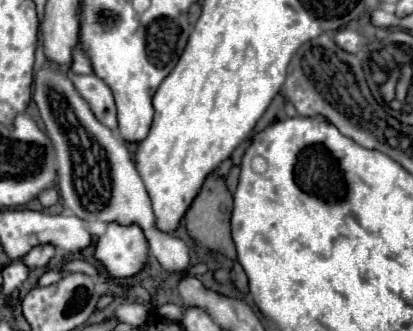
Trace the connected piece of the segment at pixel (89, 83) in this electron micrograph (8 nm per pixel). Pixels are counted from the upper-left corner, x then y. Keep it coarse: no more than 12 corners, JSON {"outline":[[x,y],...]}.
{"outline":[[70,74],[94,116],[118,126],[112,90],[96,74]]}

